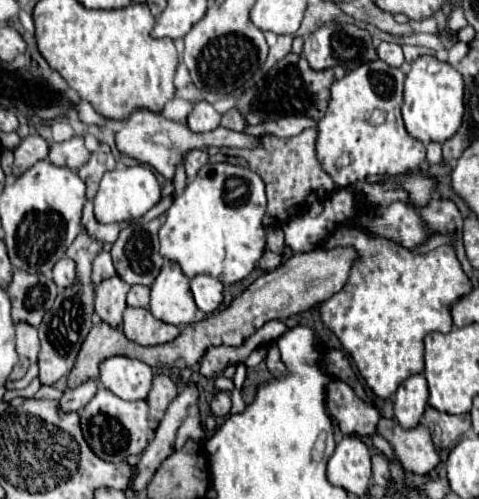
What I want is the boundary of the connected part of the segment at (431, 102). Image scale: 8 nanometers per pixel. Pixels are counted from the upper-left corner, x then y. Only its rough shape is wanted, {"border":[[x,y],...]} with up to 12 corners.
{"border":[[435,56],[405,78],[403,120],[423,144],[463,120],[463,78]]}

